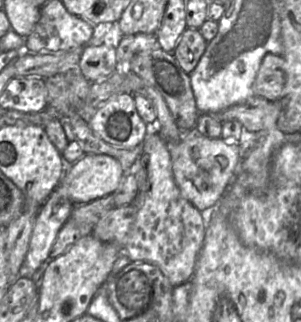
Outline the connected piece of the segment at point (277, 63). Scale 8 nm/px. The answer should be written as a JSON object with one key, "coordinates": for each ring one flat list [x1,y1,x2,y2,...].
{"coordinates":[[267,53,260,64,253,83,254,96,274,102,285,85,284,57]]}

